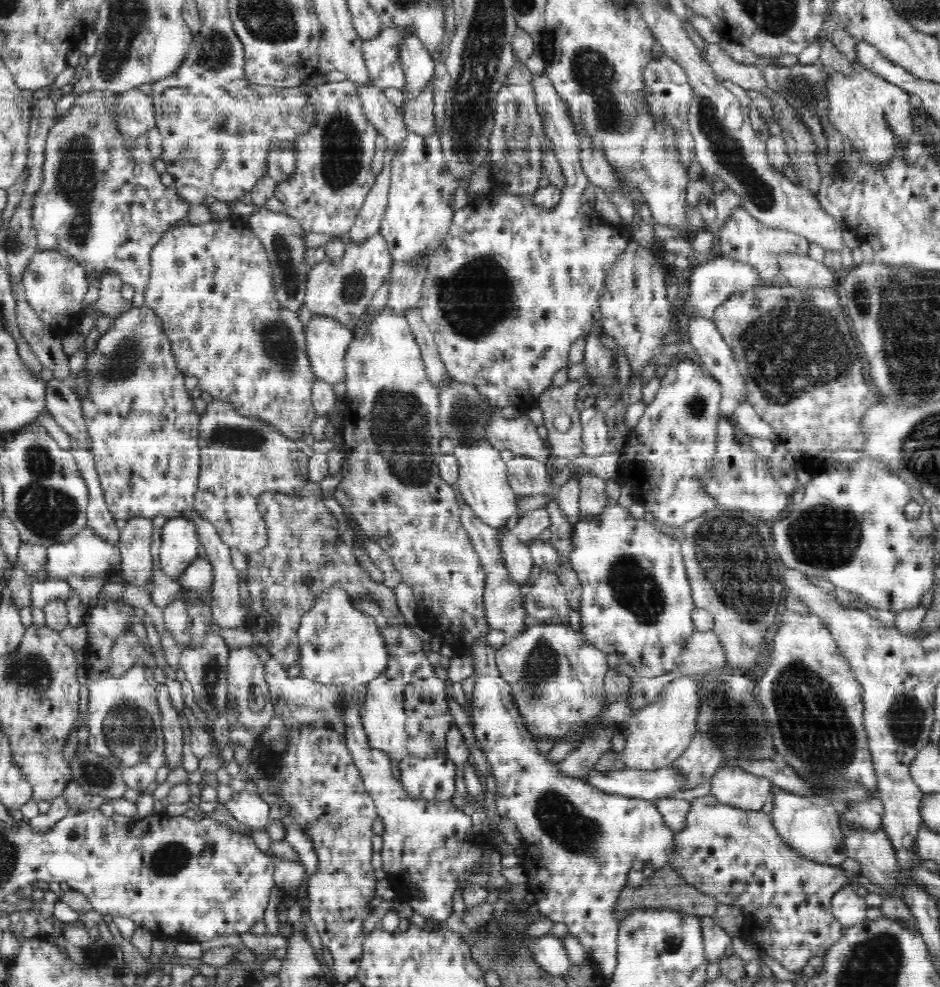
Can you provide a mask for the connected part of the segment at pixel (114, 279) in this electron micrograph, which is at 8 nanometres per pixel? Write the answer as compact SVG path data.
M107 270L103 272L100 280L100 298L94 306L98 314L106 314L114 320L119 314L132 308L132 300L122 298L121 288L124 285L116 271Z

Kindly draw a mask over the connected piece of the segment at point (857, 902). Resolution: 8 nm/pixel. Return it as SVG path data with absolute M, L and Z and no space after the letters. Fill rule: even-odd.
M844 885L831 901L833 916L847 929L866 919L869 907L864 898L855 893L853 885Z

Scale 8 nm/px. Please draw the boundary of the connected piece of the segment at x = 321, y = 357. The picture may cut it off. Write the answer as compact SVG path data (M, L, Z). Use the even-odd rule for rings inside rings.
M312 314L304 332L312 373L332 386L344 382L344 358L353 331L332 317Z

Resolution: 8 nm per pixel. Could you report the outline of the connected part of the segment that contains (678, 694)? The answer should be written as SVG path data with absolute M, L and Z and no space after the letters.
M682 677L670 681L656 702L640 708L625 720L626 746L619 759L624 761L627 768L648 771L661 769L672 765L676 758L682 756L697 733L696 718L703 706L698 688L698 677Z

